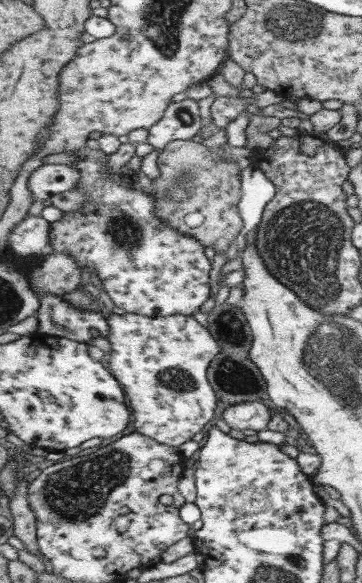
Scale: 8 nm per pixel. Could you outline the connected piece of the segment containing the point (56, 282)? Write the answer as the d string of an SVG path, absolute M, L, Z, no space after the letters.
M62 252L45 257L41 266L32 271L30 280L31 287L38 295L64 295L82 288L82 277L84 271L78 260L72 254Z

